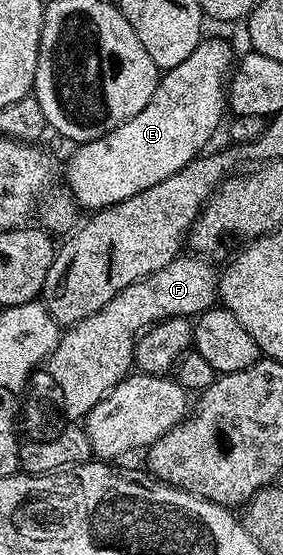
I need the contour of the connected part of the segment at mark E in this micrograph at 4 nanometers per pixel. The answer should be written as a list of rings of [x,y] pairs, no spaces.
[[[210,36],[194,46],[194,54],[190,54],[186,62],[178,62],[178,66],[167,69],[161,75],[150,102],[146,102],[134,118],[122,122],[122,126],[110,130],[102,138],[94,138],[75,149],[77,152],[68,160],[67,191],[81,209],[109,208],[126,198],[134,198],[134,194],[142,194],[142,190],[150,190],[150,186],[158,186],[158,182],[181,172],[191,160],[201,155],[207,149],[204,147],[211,142],[212,135],[219,128],[221,131],[224,108],[226,112],[226,85],[234,71],[234,56],[232,60],[232,48],[226,41]]]

